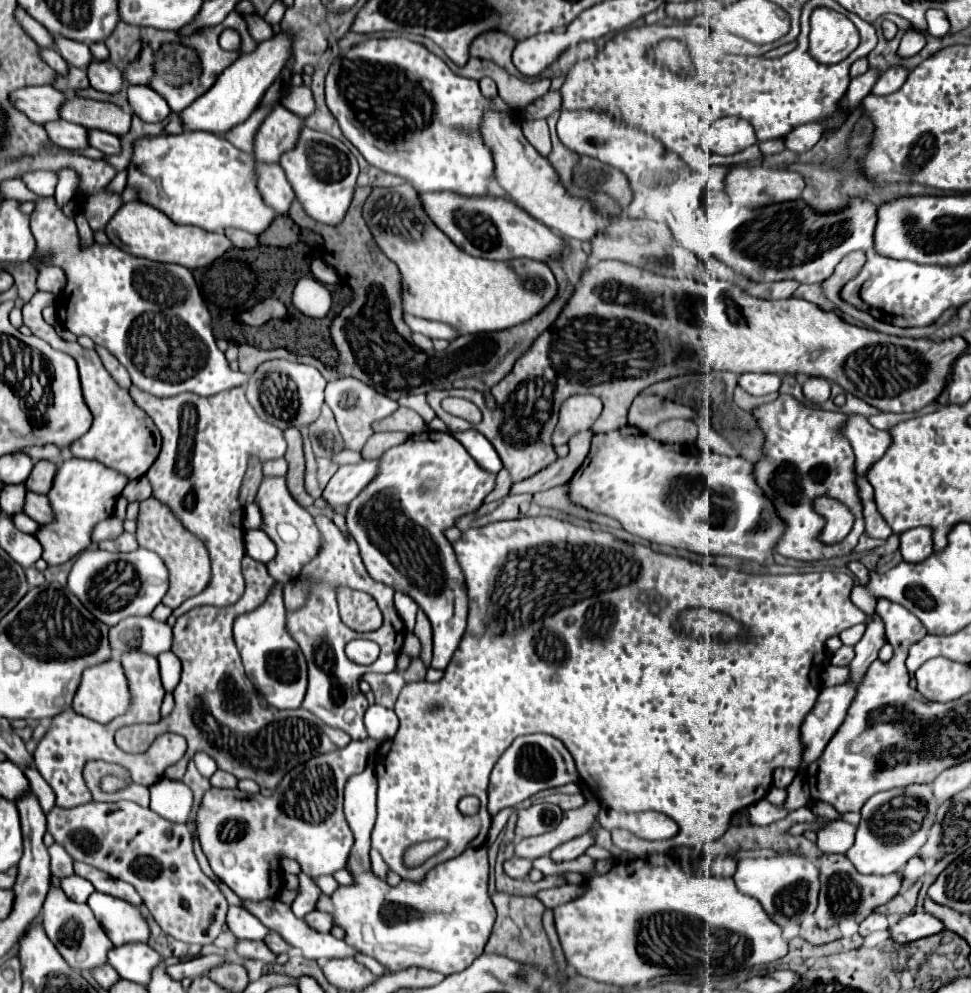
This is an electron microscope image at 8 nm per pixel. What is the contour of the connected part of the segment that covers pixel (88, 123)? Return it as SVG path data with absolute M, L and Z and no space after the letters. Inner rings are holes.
M78 96L68 98L68 102L60 110L60 116L88 130L104 130L116 136L128 134L132 124L132 114L124 108L112 102L96 102Z

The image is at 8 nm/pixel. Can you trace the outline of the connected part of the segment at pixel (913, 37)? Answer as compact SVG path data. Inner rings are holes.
M909 29L901 39L898 48L898 55L903 58L914 56L924 48L926 45L925 42L926 39L921 33L913 29Z

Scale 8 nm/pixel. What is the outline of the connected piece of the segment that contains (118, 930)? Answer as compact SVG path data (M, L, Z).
M94 892L88 898L88 906L92 908L96 920L100 922L114 946L124 946L130 942L148 942L148 922L138 906L132 906L126 900L102 892Z

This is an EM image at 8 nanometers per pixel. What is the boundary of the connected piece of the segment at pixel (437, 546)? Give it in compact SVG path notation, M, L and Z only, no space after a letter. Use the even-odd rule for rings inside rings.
M420 432L410 436L404 444L386 450L380 462L360 460L358 464L340 466L322 494L330 504L350 502L346 524L358 544L368 574L376 582L408 594L432 622L432 668L438 670L450 664L466 632L468 618L464 576L444 530L454 526L458 516L478 510L494 488L496 474L482 470L454 436L446 432ZM364 486L368 488L364 490ZM360 490L364 492L360 494ZM356 494L360 496L356 498ZM384 546L404 546L404 554L388 554L388 560L381 551Z

